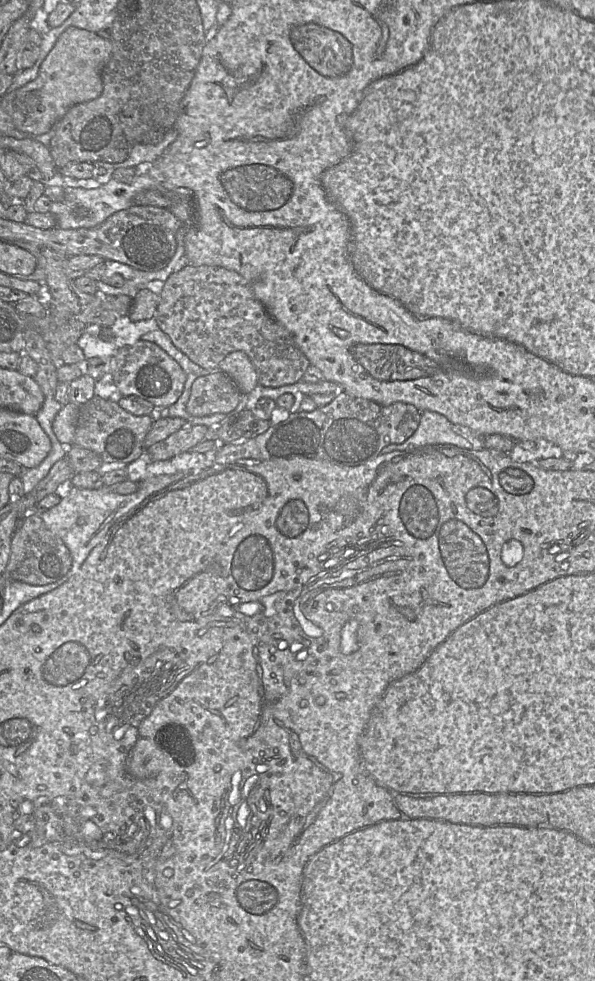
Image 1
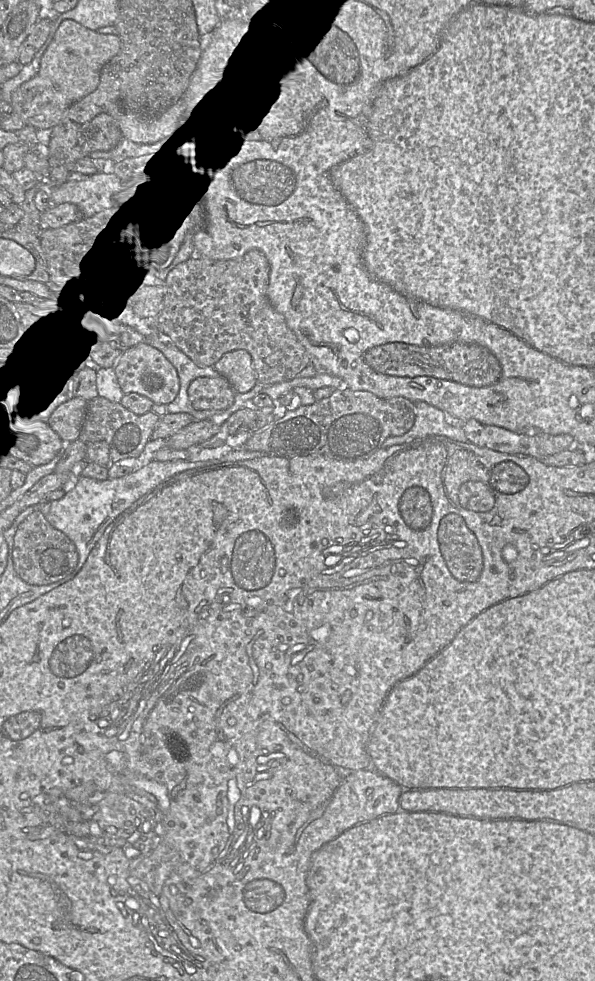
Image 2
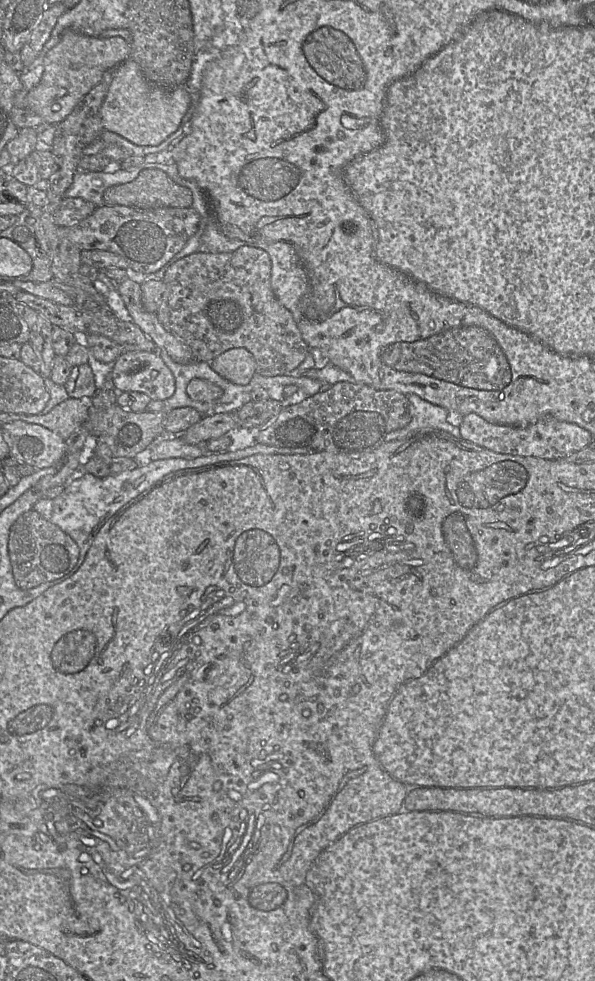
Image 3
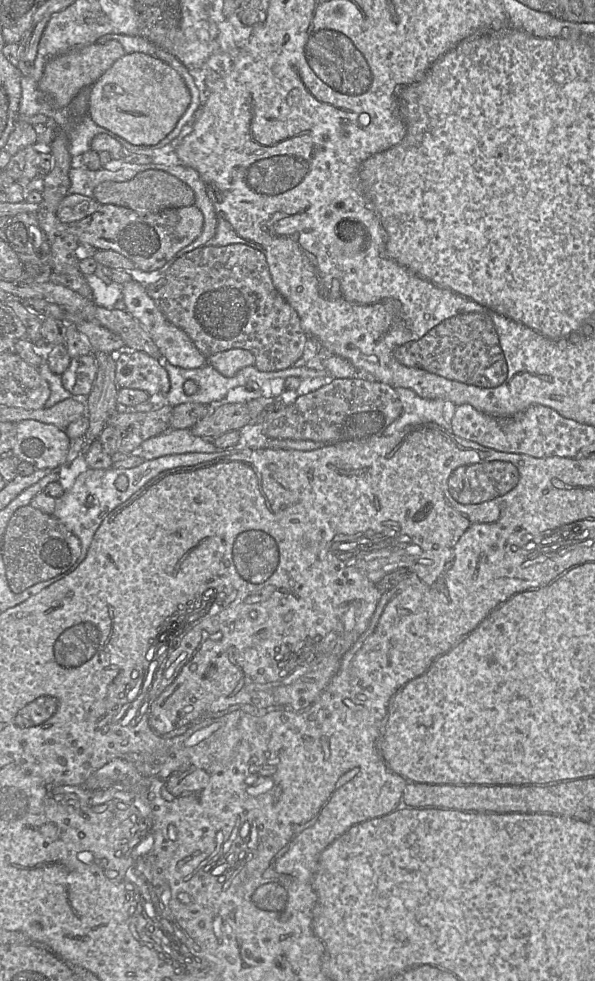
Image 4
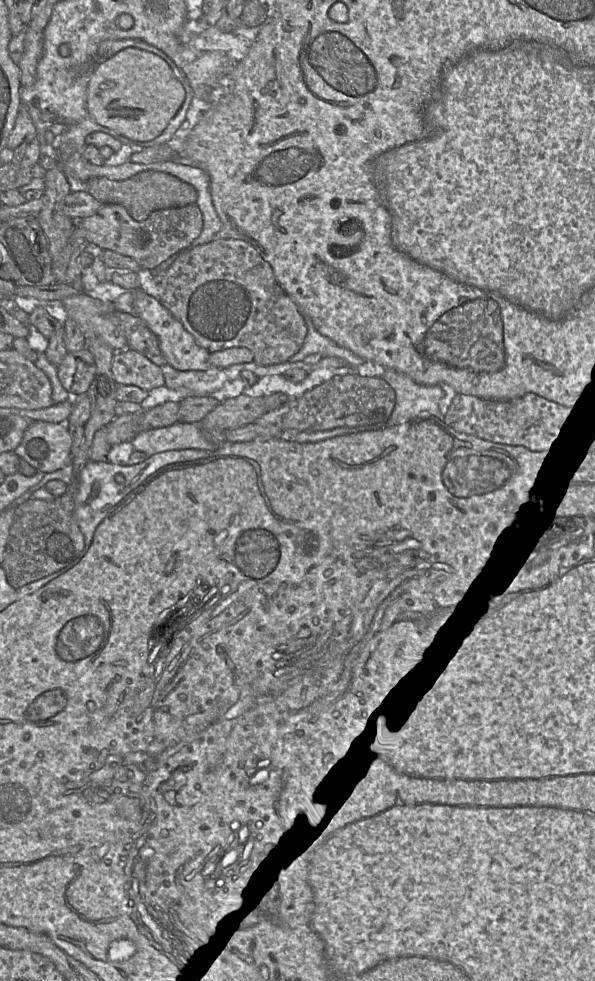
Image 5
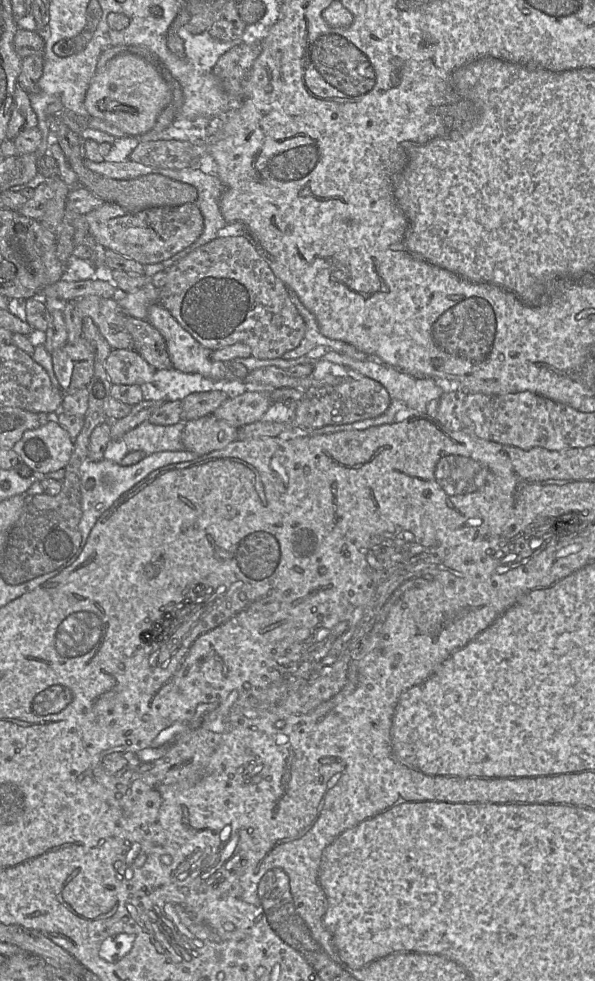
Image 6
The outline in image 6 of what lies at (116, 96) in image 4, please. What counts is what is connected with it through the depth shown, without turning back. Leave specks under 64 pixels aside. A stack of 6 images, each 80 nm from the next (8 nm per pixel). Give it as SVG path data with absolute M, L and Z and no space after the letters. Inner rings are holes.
M123 52L110 59L103 68L97 69L87 89L85 107L91 116L117 127L128 136L138 137L153 129L171 100L172 93L154 66L139 55Z

